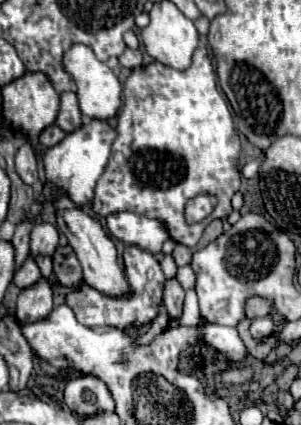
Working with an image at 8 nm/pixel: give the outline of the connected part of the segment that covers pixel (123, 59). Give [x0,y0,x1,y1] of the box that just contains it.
[120,48,142,68]

